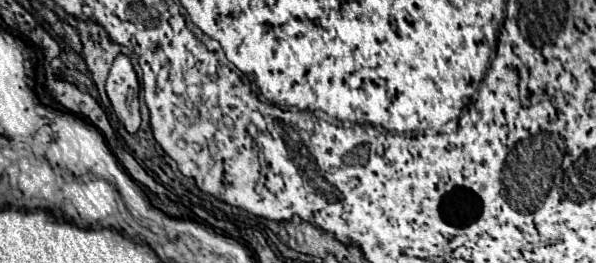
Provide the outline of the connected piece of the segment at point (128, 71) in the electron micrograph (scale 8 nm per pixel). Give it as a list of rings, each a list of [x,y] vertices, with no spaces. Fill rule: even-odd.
[[[122,53],[116,57],[110,69],[106,81],[106,93],[116,117],[122,121],[126,131],[136,133],[140,129],[140,111],[138,111],[140,85],[130,59]]]

